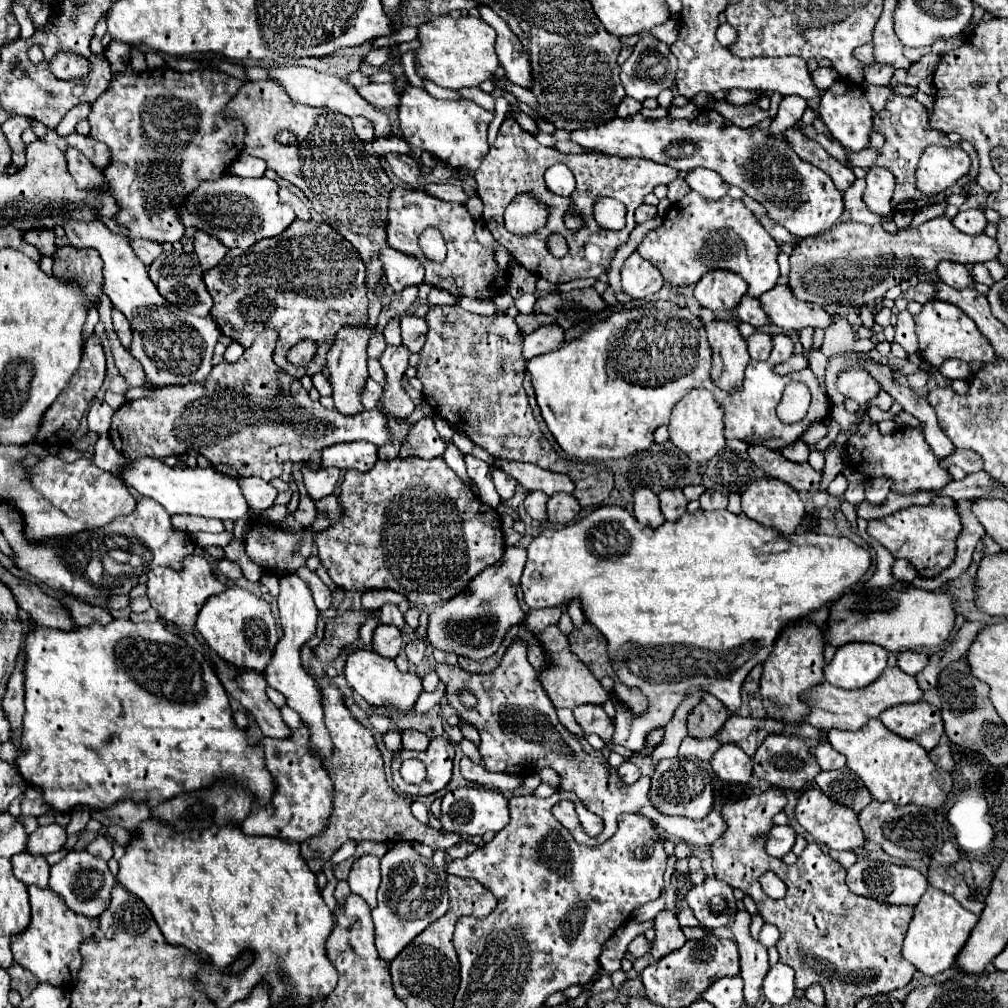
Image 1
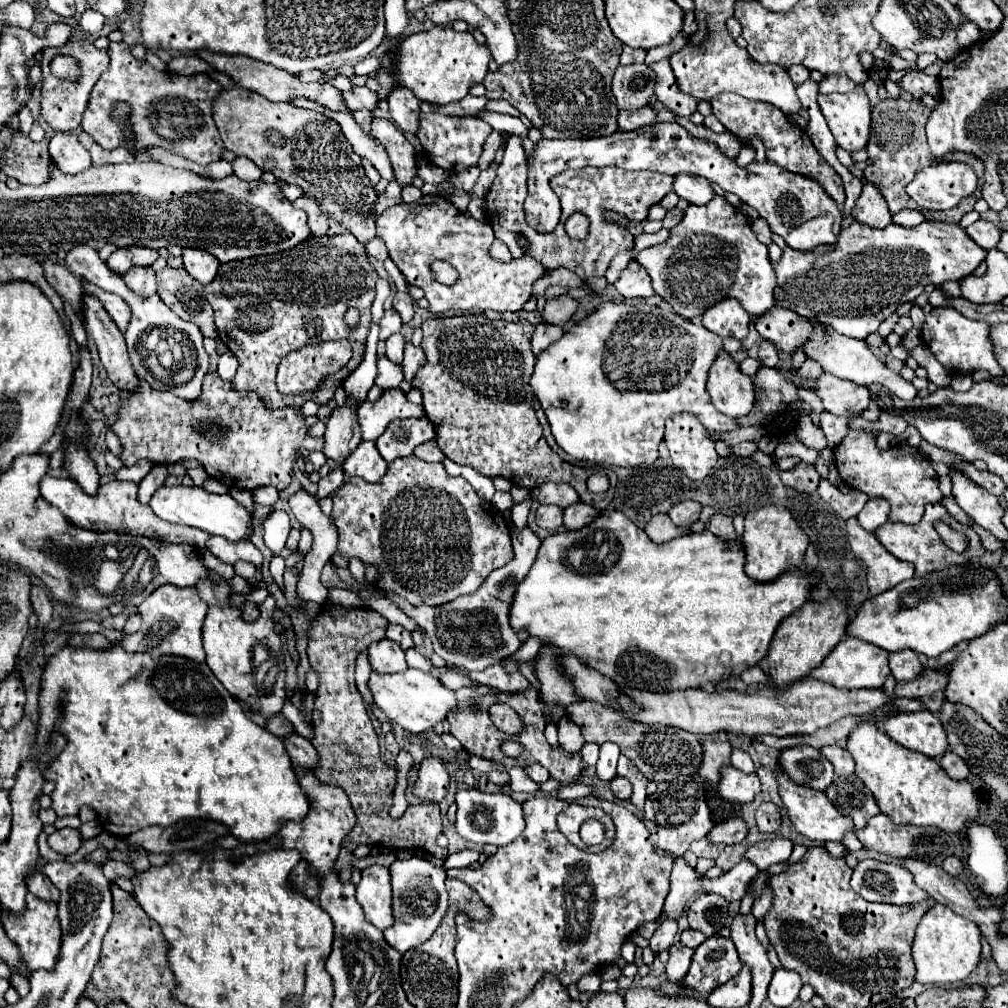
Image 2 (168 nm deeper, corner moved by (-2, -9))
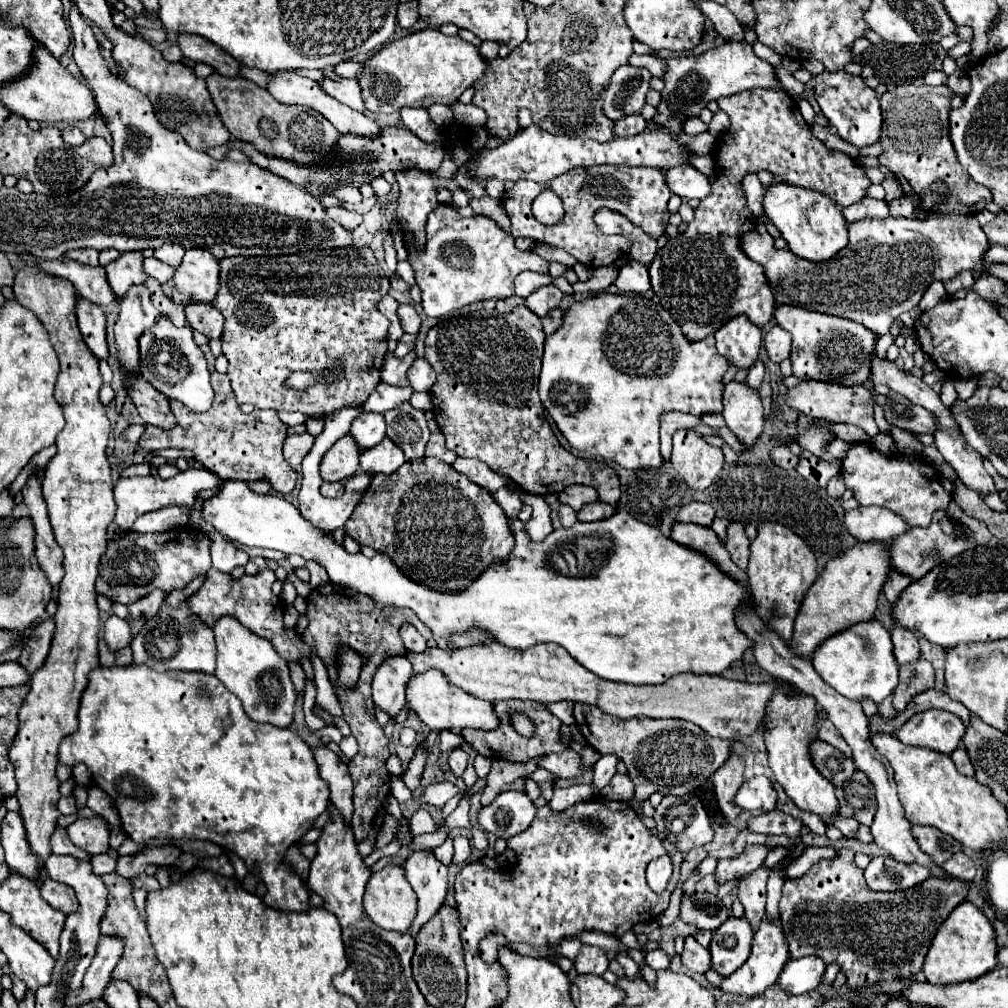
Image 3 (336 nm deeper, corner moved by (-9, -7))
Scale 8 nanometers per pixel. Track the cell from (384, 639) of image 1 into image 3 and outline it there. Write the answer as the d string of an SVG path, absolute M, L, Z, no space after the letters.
M406 657L386 659L372 679L372 699L378 709L394 719L398 711L406 705L406 683L412 677L412 665Z

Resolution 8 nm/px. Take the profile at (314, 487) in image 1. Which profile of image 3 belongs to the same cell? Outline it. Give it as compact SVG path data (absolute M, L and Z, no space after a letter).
M322 483L320 493L324 497L340 497L344 493L344 483Z

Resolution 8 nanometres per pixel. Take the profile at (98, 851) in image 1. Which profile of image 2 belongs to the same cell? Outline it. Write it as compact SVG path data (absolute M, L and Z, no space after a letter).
M105 861L105 863L103 863L103 875L105 875L109 881L113 881L117 875L133 877L135 871L133 871L127 863L123 863L123 861Z

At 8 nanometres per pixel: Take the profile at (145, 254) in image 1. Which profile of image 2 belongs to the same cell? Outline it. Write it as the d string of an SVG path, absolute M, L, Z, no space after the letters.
M135 265L131 267L125 275L123 275L125 283L141 293L141 295L153 295L157 291L157 283L155 283L155 271L153 267L141 267L141 265Z

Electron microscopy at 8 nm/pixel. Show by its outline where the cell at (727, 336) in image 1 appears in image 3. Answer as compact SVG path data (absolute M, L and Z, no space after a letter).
M728 383L724 387L722 417L738 441L746 449L752 449L764 427L762 401L758 397L758 391L750 389L744 383Z

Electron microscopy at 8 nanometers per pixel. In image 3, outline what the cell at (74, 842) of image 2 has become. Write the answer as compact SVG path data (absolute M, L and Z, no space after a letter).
M92 817L92 819L78 819L68 827L70 841L92 853L108 853L110 851L110 827L102 817Z

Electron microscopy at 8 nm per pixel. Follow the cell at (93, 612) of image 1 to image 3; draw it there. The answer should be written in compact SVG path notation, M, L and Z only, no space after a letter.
M162 589L152 591L148 597L142 597L140 601L136 601L136 605L130 605L130 607L128 607L128 609L130 609L130 615L132 615L134 619L156 615L166 595L168 595L168 593L166 593L166 591L162 591Z

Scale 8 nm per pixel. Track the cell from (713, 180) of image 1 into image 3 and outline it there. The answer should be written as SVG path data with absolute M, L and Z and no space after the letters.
M676 165L664 177L670 191L682 199L704 199L710 193L710 179L692 165Z

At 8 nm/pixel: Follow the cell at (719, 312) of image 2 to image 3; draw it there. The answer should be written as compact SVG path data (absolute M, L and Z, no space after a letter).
M734 317L716 331L718 353L738 369L750 369L758 361L762 333L746 317Z

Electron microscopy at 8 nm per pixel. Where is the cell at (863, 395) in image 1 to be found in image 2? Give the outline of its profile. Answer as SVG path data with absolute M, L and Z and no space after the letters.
M823 373L817 379L817 395L823 399L825 411L833 415L853 415L869 407L869 389L853 381Z

